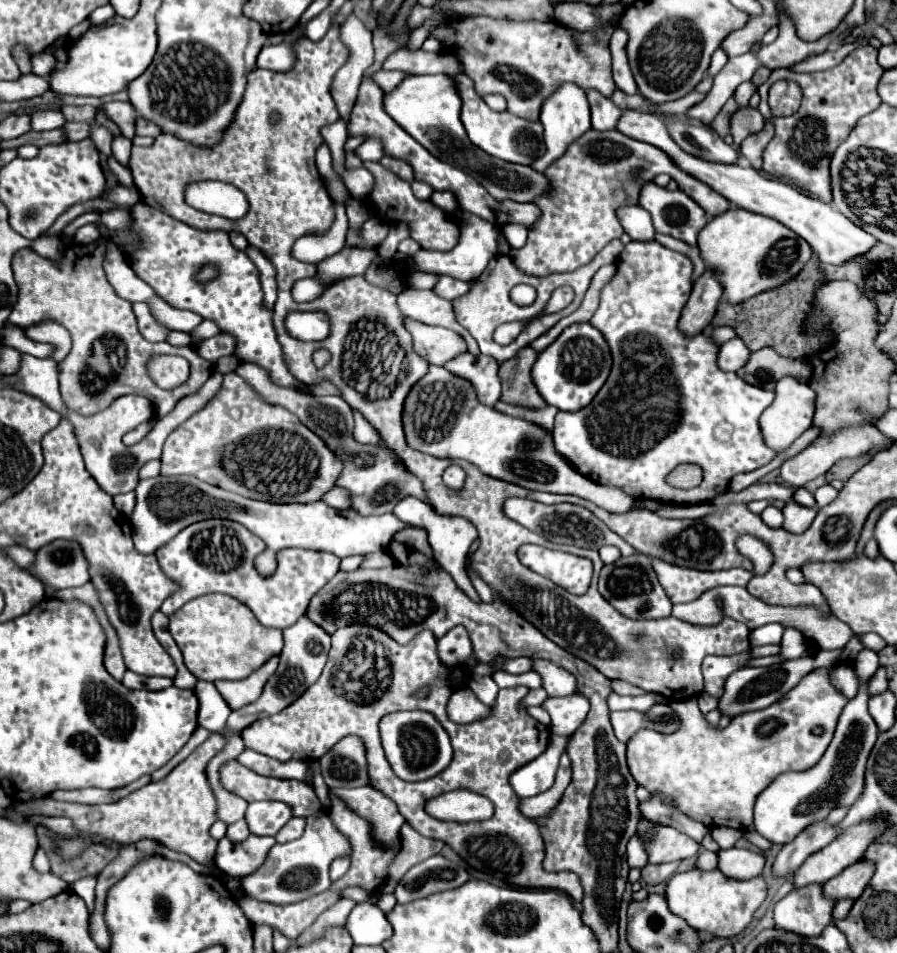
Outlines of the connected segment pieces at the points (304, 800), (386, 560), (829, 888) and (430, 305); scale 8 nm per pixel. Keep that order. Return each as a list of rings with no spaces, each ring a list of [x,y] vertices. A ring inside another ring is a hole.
[[[226,761],[220,767],[220,783],[224,785],[226,791],[242,797],[244,801],[262,801],[262,799],[282,799],[292,807],[294,817],[307,818],[321,810],[320,799],[314,793],[312,785],[306,785],[304,781],[296,781],[296,779],[278,779],[278,777],[264,777],[258,775],[256,771],[246,769],[244,765],[240,765],[238,761]]]
[[[370,553],[364,557],[362,565],[364,569],[382,569],[382,567],[392,567],[394,559],[388,557],[388,553]]]
[[[858,861],[850,867],[846,867],[840,875],[832,877],[822,885],[822,891],[826,897],[840,901],[840,899],[858,899],[862,895],[864,887],[870,881],[874,865],[870,861]]]
[[[408,289],[398,295],[398,309],[410,319],[418,319],[426,325],[440,325],[440,327],[456,331],[460,337],[464,337],[470,353],[474,355],[480,353],[474,337],[454,319],[452,303],[448,299],[434,295],[434,291]]]

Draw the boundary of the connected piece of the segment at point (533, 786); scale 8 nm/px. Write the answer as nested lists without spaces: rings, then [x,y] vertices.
[[[552,735],[546,751],[540,757],[510,775],[510,785],[518,797],[532,797],[552,787],[560,755],[566,751],[568,741],[568,735]]]

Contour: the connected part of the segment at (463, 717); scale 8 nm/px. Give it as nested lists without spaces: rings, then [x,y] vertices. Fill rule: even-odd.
[[[456,691],[448,701],[448,717],[454,723],[474,723],[490,717],[490,707],[484,705],[472,691]]]

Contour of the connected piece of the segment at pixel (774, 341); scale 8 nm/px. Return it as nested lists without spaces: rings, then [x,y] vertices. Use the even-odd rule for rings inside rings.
[[[812,259],[806,265],[806,271],[802,271],[802,275],[794,279],[794,283],[786,283],[786,287],[778,287],[778,291],[766,291],[762,295],[756,295],[754,299],[748,299],[746,303],[740,303],[738,307],[720,301],[710,327],[722,327],[722,325],[732,327],[736,331],[736,337],[740,337],[750,351],[770,347],[782,357],[790,357],[790,359],[806,357],[822,349],[830,341],[828,337],[814,339],[802,333],[802,323],[806,319],[806,313],[810,311],[810,301],[814,295],[814,287],[818,287],[818,283],[824,283],[824,279],[822,273],[818,271],[818,261]]]

